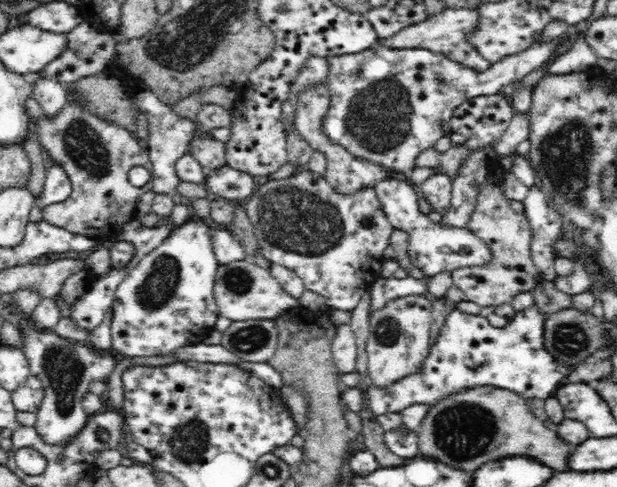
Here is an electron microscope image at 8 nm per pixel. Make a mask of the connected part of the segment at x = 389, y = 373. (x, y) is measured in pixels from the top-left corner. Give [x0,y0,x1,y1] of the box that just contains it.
[366,295,431,388]

